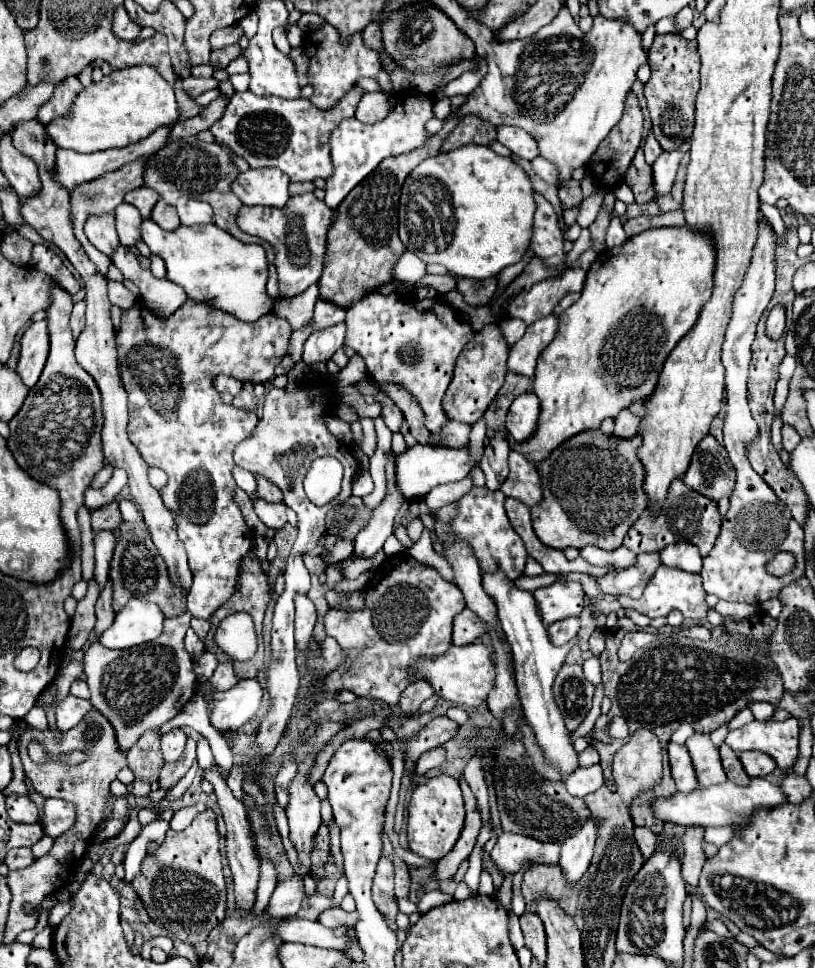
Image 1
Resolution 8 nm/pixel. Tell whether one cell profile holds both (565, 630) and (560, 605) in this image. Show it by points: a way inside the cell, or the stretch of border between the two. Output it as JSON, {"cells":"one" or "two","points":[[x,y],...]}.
{"cells":"two","points":[[546,627],[550,626],[551,624],[554,624],[555,622],[560,622],[561,620],[573,616],[579,617]]}

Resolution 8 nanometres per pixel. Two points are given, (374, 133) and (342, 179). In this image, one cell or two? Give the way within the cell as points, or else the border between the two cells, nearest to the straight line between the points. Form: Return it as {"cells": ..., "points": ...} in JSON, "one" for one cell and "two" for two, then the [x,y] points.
{"cells":"one","points":[[368,167],[351,173],[342,173]]}

